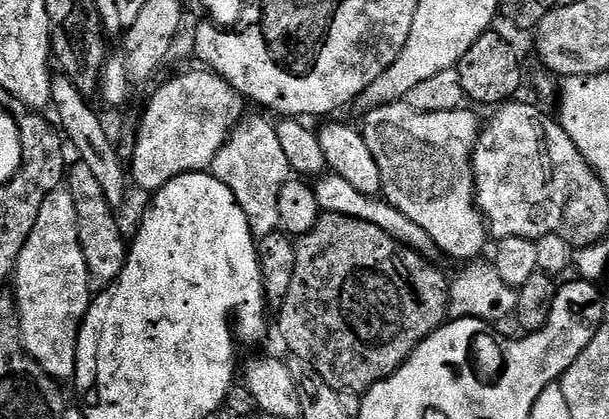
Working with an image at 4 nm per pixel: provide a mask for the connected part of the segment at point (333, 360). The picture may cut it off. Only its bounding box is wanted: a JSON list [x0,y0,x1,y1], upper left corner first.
[277,213,449,394]

